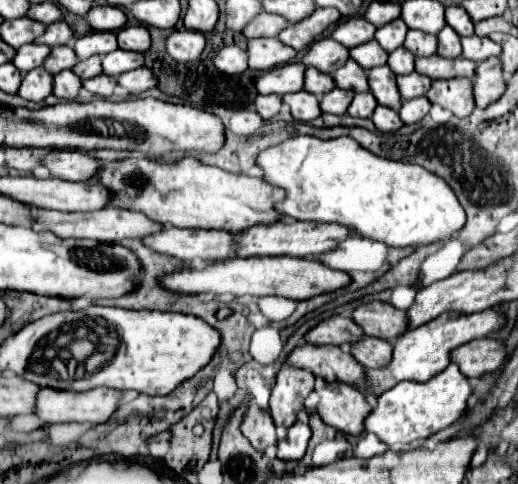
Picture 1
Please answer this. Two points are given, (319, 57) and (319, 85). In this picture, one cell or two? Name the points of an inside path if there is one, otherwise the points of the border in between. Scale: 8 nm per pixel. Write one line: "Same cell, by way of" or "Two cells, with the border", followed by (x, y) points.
Two cells, with the border (307, 67), (313, 66), (314, 68), (317, 68), (318, 70), (325, 72), (326, 74), (332, 75)

